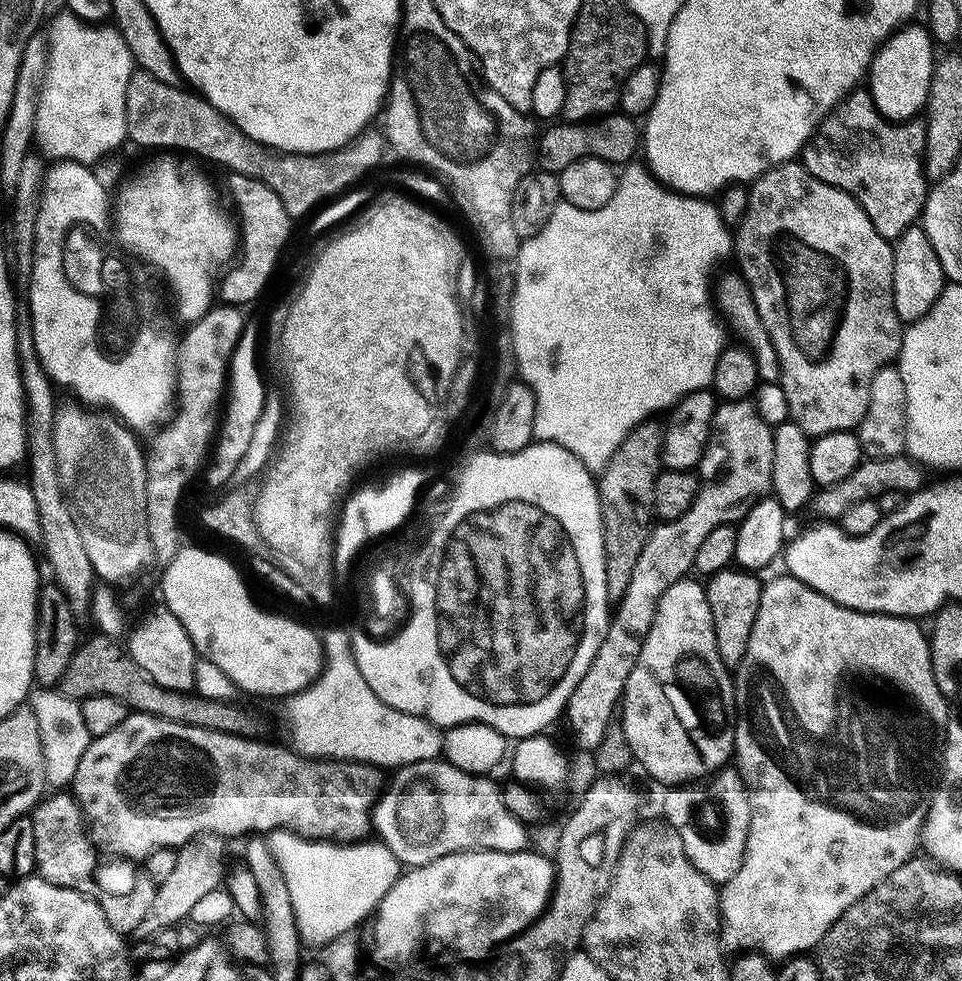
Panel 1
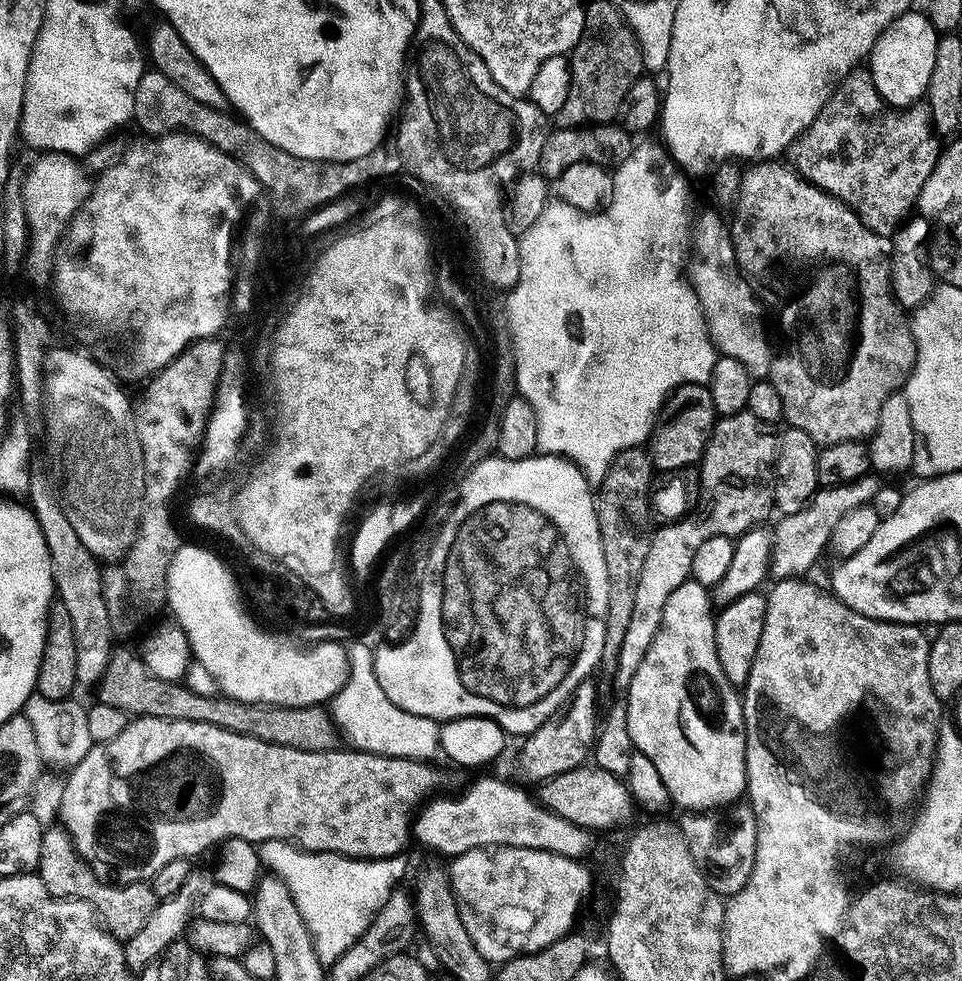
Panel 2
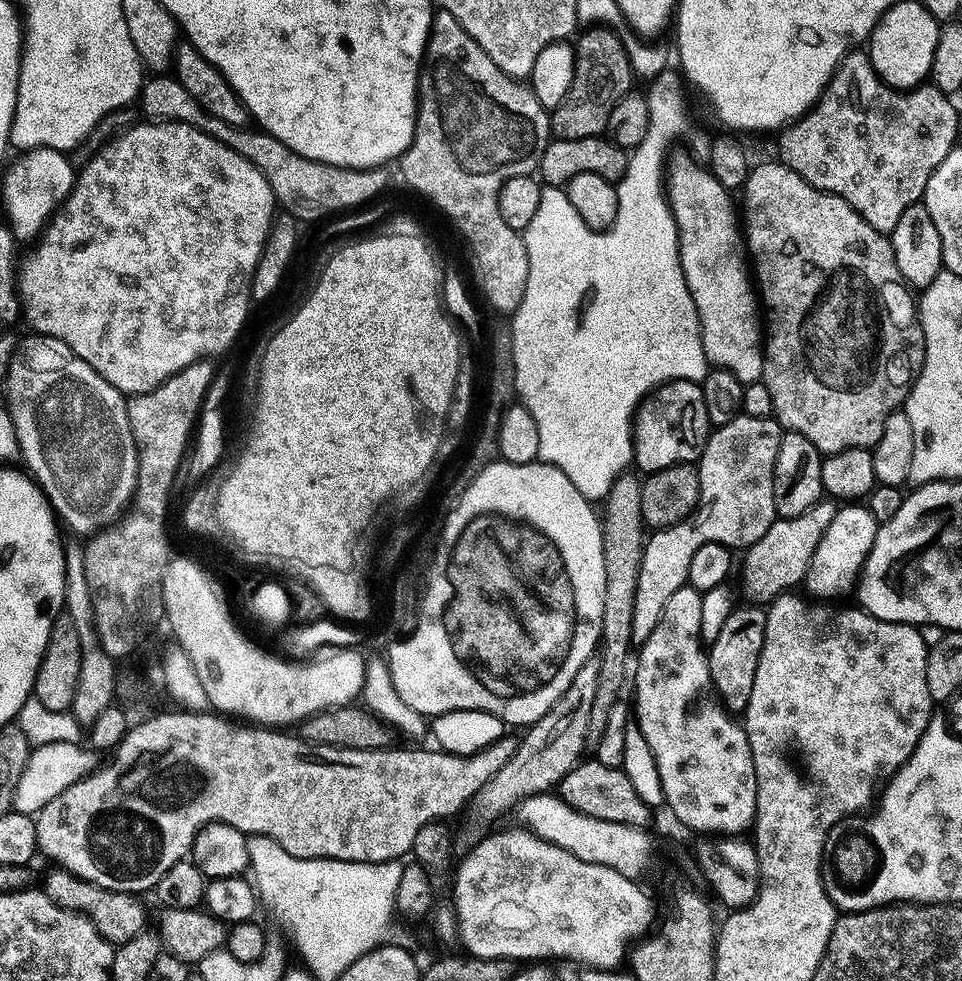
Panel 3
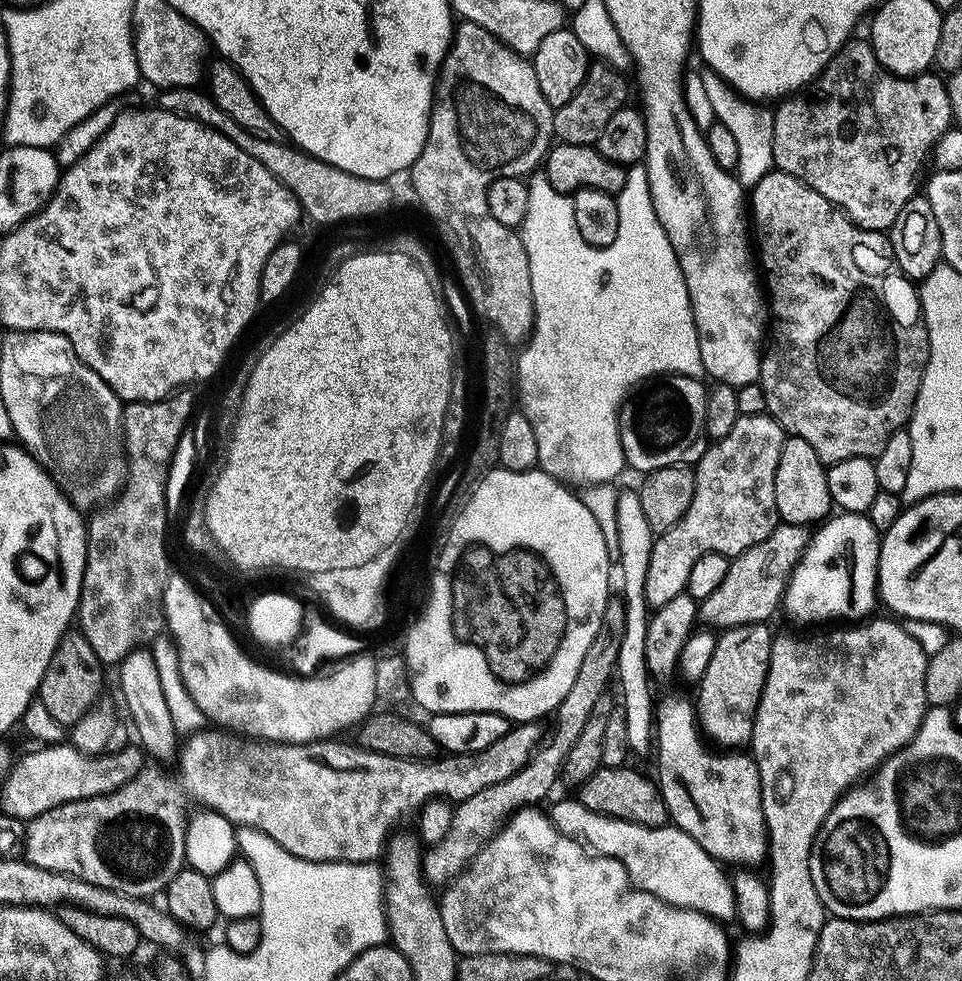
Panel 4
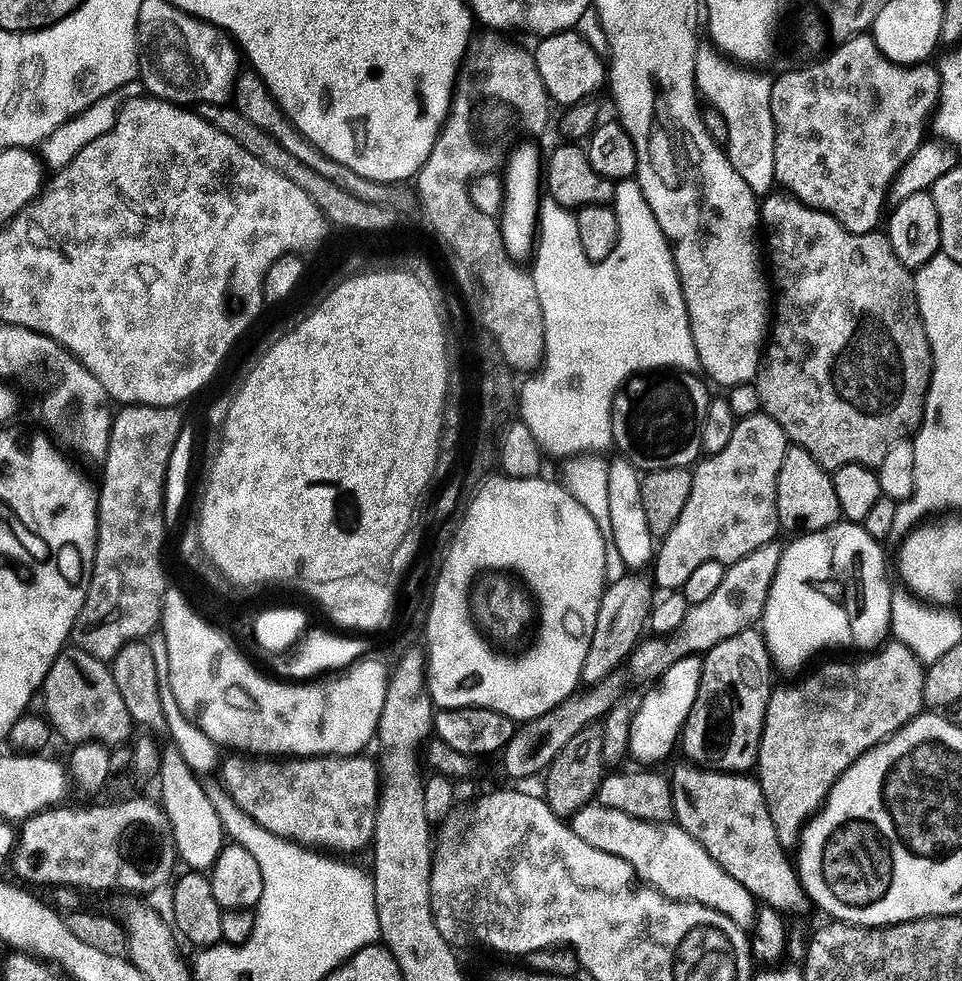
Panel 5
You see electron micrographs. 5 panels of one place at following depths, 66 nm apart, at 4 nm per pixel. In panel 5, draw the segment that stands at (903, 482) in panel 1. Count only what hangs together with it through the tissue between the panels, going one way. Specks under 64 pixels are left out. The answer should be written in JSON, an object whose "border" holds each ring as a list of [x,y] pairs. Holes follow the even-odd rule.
{"border":[[[779,543],[767,544],[742,562],[727,565],[726,582],[722,582],[722,587],[707,602],[691,605],[686,622],[682,622],[676,632],[637,644],[630,656],[633,674],[640,680],[655,682],[680,659],[707,654],[714,646],[726,642],[726,638],[734,638],[734,634],[756,628],[763,621],[770,588],[774,586],[783,554],[784,548]]]}

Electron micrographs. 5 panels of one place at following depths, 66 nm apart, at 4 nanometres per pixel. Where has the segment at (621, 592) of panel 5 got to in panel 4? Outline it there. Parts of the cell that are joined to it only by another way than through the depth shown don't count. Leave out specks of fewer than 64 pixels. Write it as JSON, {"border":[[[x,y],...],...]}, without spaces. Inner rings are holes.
{"border":[[[620,602],[609,603],[604,615],[604,626],[600,629],[594,646],[590,646],[590,654],[586,654],[586,662],[582,662],[578,678],[574,678],[574,687],[554,713],[556,733],[553,736],[551,733],[550,738],[545,739],[539,750],[532,755],[531,762],[521,772],[514,774],[514,778],[498,786],[490,786],[482,790],[482,794],[474,794],[474,798],[459,801],[455,805],[456,813],[454,822],[450,825],[450,834],[446,834],[446,838],[442,838],[436,848],[424,852],[424,879],[429,885],[447,886],[457,880],[471,868],[480,851],[519,809],[543,805],[543,800],[555,790],[556,783],[561,783],[564,763],[570,750],[574,750],[574,742],[578,742],[582,730],[586,730],[586,722],[594,706],[598,706],[598,698],[609,691],[608,683],[612,684],[617,675],[620,641],[624,638],[626,622],[625,605]]]}

